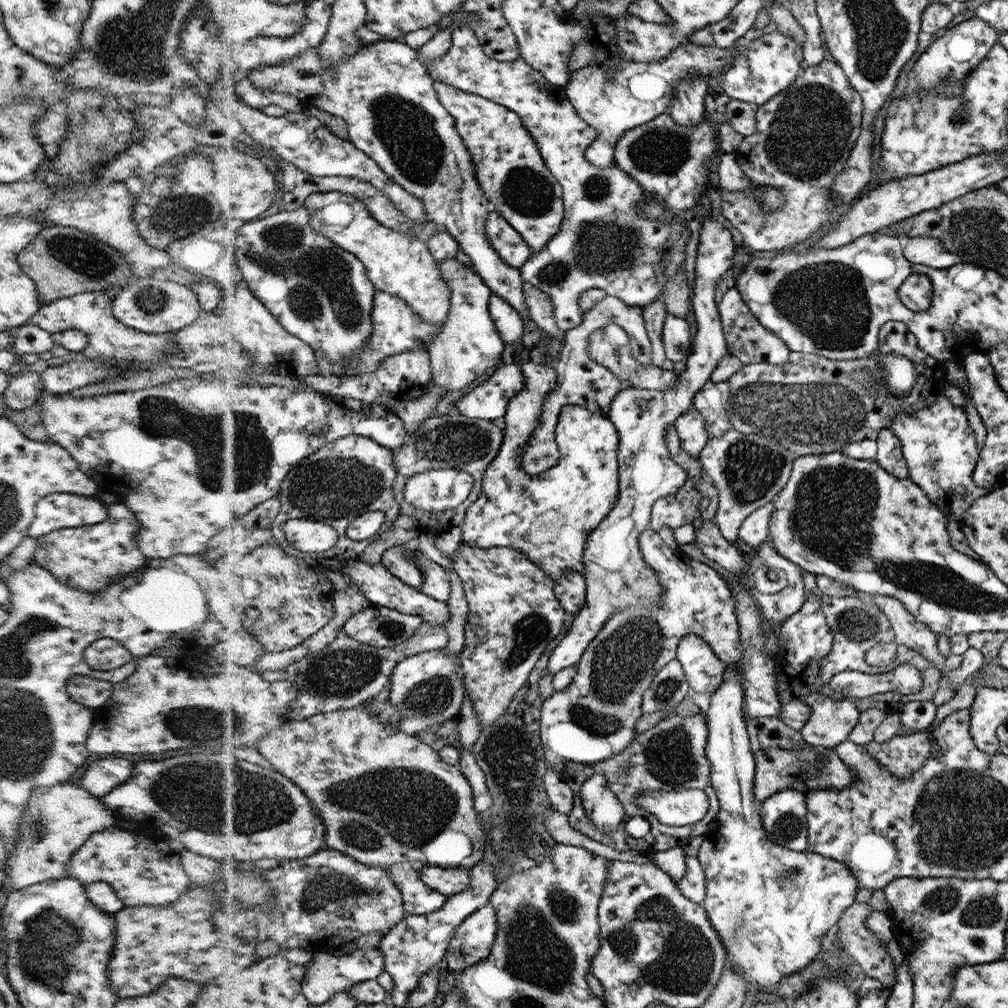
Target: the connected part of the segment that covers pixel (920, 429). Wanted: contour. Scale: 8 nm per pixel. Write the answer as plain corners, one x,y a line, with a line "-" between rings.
946,393
940,395
932,406
897,414
889,430
899,436
903,445
903,457
910,468
909,479
926,491
927,497
943,511
948,521
960,521
977,498
989,493
984,487
975,485
974,470
979,460
979,448
976,444
976,436
970,428
967,412
961,406
956,406

